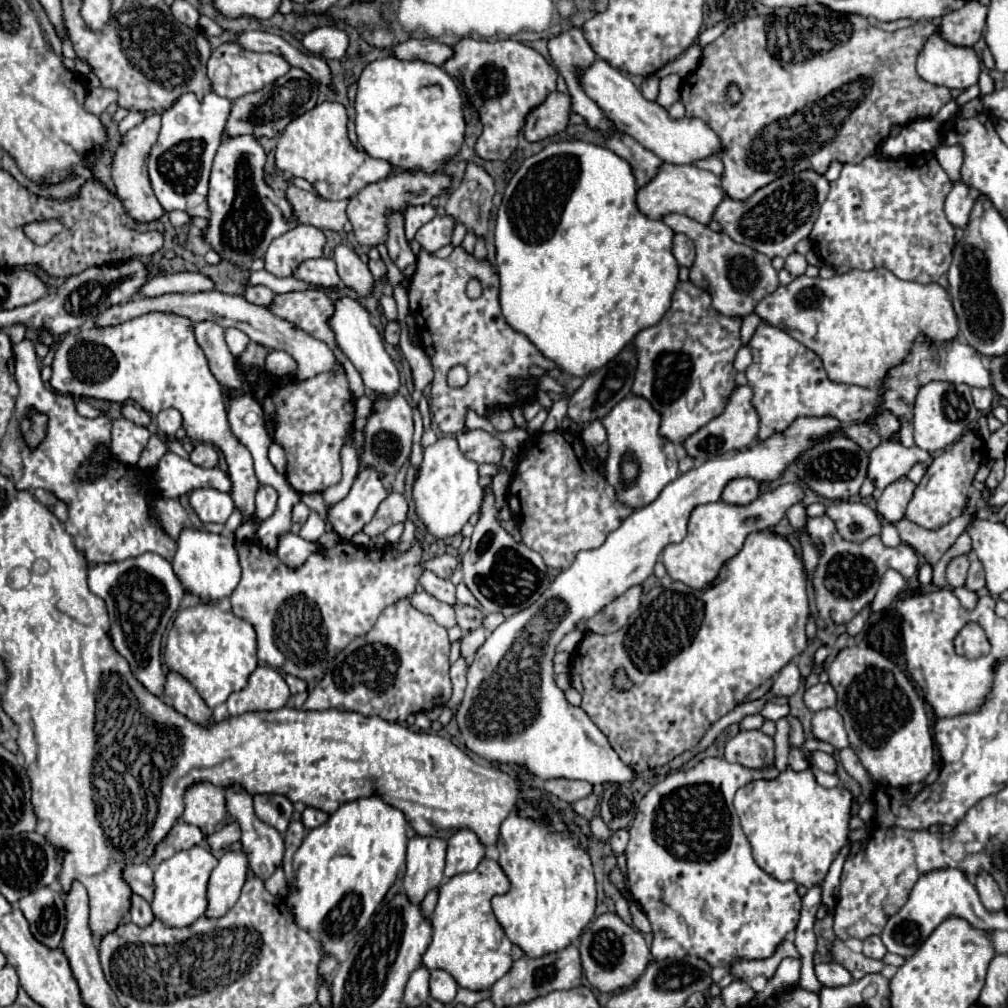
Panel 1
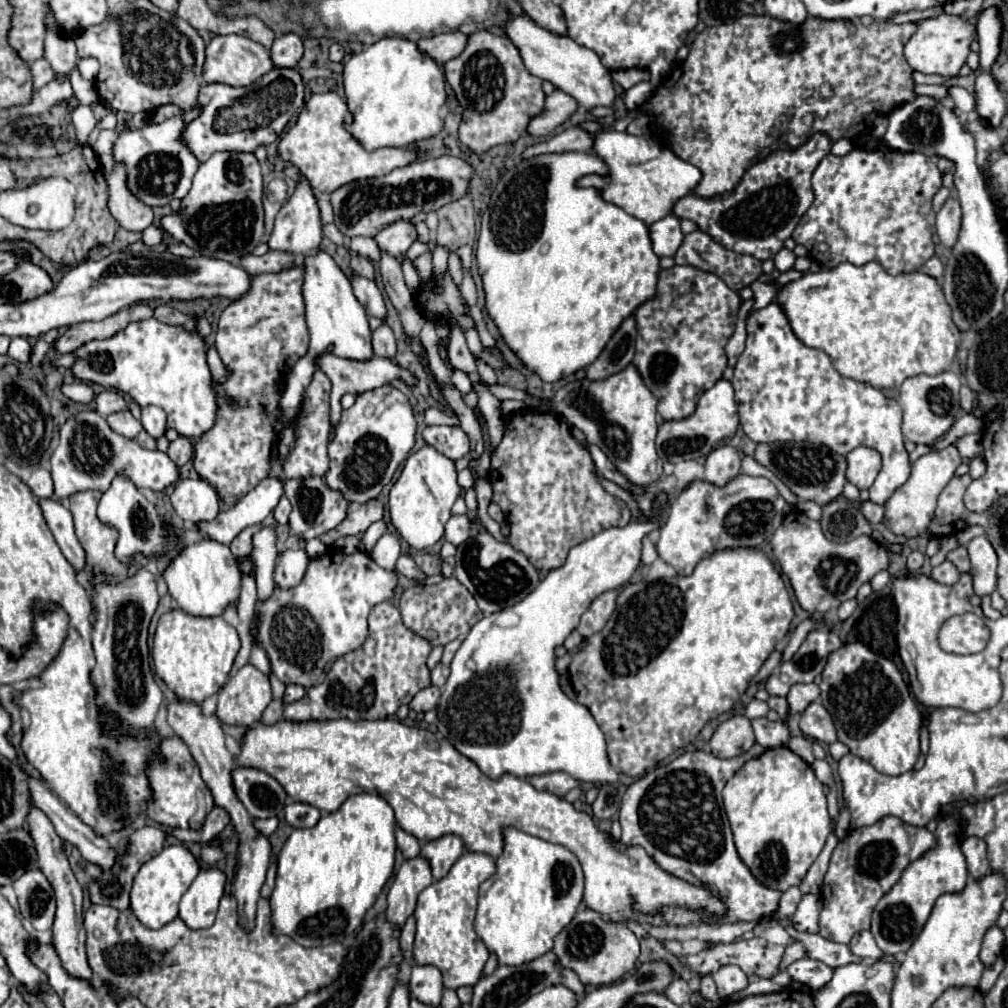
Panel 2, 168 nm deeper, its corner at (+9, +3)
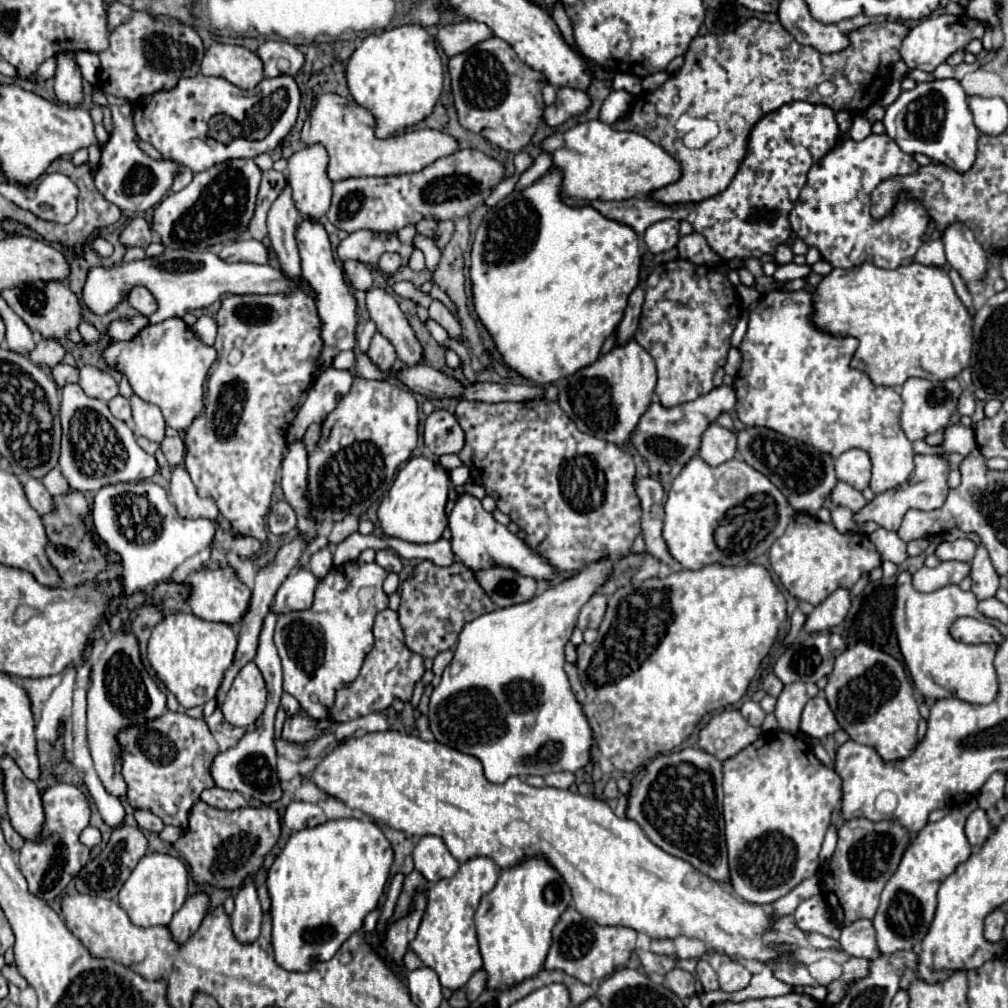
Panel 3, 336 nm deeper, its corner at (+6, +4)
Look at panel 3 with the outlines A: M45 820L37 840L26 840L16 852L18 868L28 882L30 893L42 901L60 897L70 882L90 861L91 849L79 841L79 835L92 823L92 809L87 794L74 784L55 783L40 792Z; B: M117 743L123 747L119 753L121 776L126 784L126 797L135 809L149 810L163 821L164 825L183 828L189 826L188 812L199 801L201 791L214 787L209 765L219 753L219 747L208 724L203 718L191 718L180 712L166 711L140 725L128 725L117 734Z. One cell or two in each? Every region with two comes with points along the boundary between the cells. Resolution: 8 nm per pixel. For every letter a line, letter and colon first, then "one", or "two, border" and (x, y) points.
A: one
B: one

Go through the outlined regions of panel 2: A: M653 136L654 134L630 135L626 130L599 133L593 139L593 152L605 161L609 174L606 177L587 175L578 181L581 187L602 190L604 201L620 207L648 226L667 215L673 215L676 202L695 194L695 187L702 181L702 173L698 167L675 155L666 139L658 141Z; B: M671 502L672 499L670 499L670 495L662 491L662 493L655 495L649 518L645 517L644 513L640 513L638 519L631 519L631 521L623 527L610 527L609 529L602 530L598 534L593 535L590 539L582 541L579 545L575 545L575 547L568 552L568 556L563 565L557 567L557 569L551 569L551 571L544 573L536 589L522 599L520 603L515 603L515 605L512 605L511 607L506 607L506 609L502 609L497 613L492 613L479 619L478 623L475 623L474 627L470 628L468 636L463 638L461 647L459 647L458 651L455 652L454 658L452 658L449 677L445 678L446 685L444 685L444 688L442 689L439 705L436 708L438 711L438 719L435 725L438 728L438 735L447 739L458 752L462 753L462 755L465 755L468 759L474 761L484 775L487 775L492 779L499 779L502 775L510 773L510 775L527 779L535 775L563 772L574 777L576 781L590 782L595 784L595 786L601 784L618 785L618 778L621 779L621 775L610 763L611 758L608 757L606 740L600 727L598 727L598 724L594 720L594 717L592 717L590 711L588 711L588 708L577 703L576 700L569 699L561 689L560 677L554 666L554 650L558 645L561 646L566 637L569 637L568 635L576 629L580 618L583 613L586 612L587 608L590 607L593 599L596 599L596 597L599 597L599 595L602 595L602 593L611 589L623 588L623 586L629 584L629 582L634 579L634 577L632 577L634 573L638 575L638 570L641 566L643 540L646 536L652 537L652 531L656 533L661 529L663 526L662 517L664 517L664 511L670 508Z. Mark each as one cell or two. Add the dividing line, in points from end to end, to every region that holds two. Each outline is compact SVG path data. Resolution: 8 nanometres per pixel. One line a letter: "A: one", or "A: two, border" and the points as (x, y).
A: one
B: one

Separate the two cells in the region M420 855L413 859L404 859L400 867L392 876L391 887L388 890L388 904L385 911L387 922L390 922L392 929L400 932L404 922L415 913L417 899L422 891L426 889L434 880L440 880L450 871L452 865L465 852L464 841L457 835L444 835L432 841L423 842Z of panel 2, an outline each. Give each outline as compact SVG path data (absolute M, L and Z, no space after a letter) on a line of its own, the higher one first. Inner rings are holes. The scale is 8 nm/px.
M444 835L432 841L423 842L420 855L430 862L434 880L440 880L450 871L452 865L465 852L464 841L457 835Z
M418 855L413 859L403 860L392 876L384 913L392 929L400 932L404 922L415 913L418 896L432 882L434 876L426 857Z

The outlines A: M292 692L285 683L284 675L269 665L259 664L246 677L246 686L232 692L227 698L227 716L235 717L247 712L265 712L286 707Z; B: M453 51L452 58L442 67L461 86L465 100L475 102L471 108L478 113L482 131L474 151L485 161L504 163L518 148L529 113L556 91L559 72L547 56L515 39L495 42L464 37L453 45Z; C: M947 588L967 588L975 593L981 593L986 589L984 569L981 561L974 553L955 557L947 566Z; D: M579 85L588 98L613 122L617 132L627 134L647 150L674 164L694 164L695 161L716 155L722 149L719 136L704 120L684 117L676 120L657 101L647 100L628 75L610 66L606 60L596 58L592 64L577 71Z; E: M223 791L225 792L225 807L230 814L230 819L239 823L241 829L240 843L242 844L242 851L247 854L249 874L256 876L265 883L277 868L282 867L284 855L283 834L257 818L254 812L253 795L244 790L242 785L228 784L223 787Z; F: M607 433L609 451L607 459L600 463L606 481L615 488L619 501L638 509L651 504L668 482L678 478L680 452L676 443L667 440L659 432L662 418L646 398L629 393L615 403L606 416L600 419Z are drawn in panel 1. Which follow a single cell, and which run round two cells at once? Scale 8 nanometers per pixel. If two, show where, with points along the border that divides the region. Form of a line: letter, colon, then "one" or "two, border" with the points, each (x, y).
A: one
B: one
C: two, border (969, 556), (969, 565), (963, 587)
D: one
E: one
F: one

